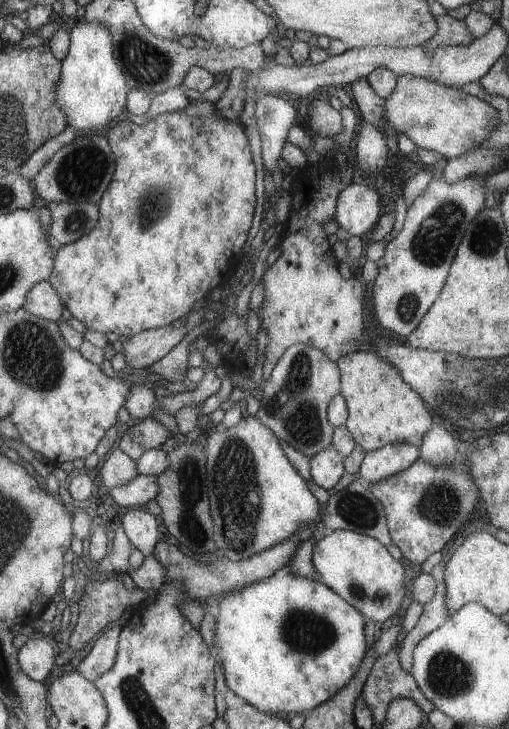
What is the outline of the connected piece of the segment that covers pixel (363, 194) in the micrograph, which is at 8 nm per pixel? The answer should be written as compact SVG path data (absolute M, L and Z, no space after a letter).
M350 182L338 193L335 222L349 236L365 236L379 216L379 194L366 185Z

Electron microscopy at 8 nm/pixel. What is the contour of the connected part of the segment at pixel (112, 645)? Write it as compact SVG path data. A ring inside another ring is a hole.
M119 622L103 632L93 647L89 650L89 654L79 662L75 668L77 674L81 674L85 680L93 682L95 678L99 678L115 660L115 652L117 652L117 635L120 631Z

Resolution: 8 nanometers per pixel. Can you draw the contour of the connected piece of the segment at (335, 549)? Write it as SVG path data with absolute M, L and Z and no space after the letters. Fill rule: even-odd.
M332 530L321 537L311 550L311 560L319 580L354 605L369 622L382 624L403 598L403 568L395 562L377 539L353 531Z

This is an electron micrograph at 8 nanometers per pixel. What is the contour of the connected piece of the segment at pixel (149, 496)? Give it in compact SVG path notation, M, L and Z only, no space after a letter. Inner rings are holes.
M138 474L123 486L108 488L109 496L123 510L134 506L145 507L149 500L153 500L159 494L159 484L155 478L157 476Z

